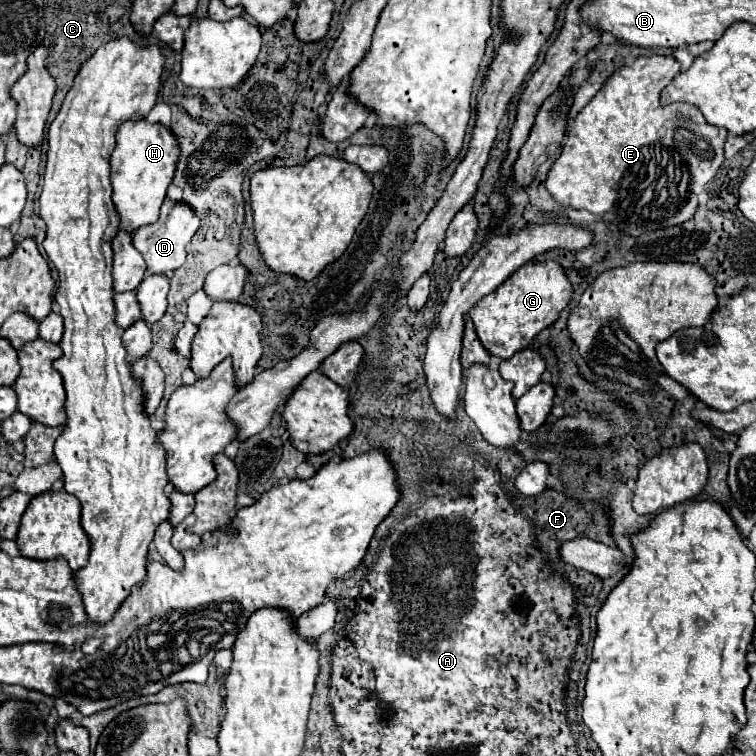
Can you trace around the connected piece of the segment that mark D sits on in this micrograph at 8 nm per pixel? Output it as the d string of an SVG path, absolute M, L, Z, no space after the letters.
M165 200L161 206L161 216L155 224L143 226L133 234L133 246L143 254L145 262L147 262L147 270L153 274L169 274L175 272L177 268L181 268L185 264L187 258L187 244L191 242L193 234L197 232L201 220L199 216L191 210L191 206L187 206L185 202L173 202L173 200Z

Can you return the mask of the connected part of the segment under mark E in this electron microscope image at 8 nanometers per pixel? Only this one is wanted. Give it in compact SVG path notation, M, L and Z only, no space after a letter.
M641 56L631 66L619 68L609 82L577 114L561 156L551 166L545 188L563 208L589 210L605 222L619 224L629 236L641 236L659 228L679 226L691 220L699 206L699 194L721 168L727 130L711 126L703 114L685 102L661 106L661 90L679 74L681 64L673 56Z

